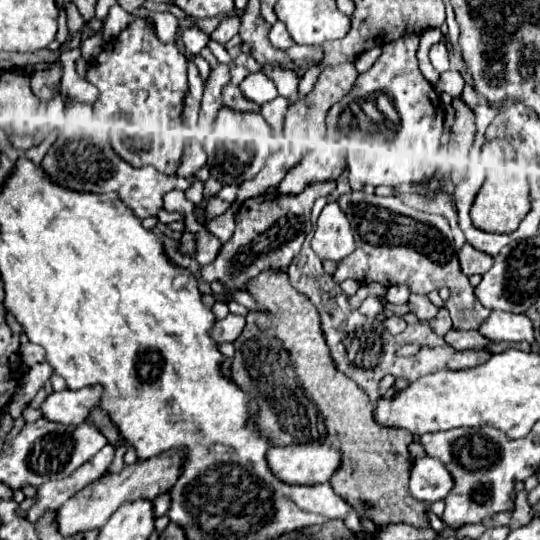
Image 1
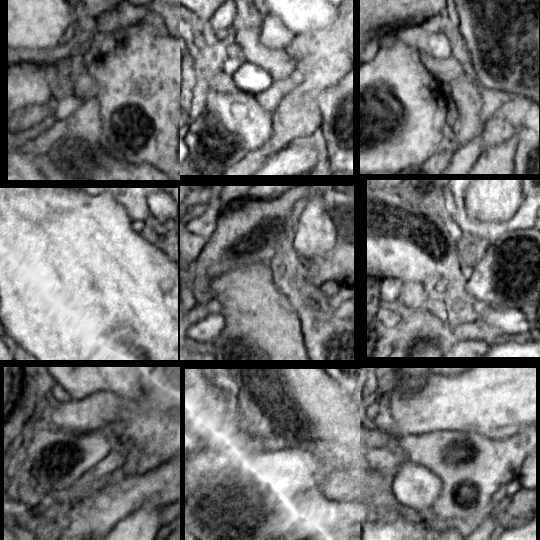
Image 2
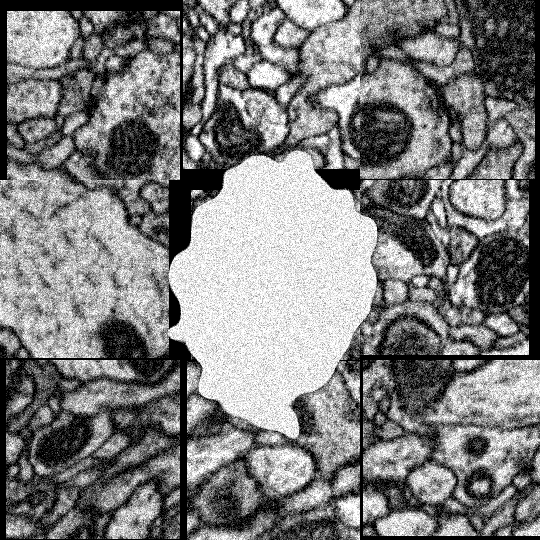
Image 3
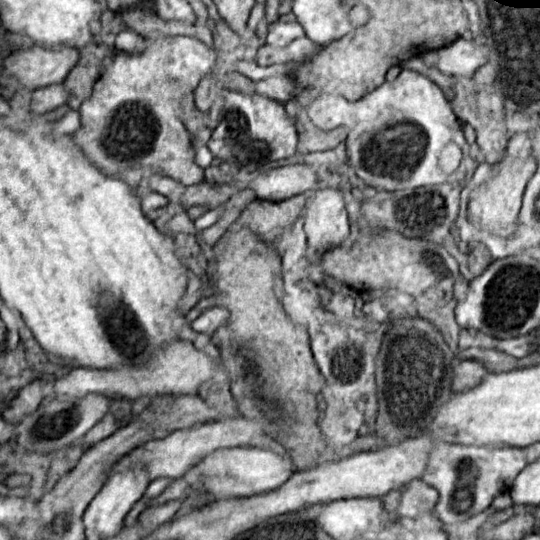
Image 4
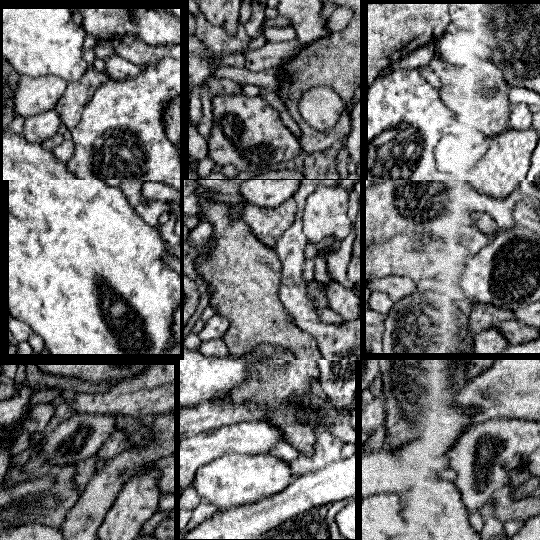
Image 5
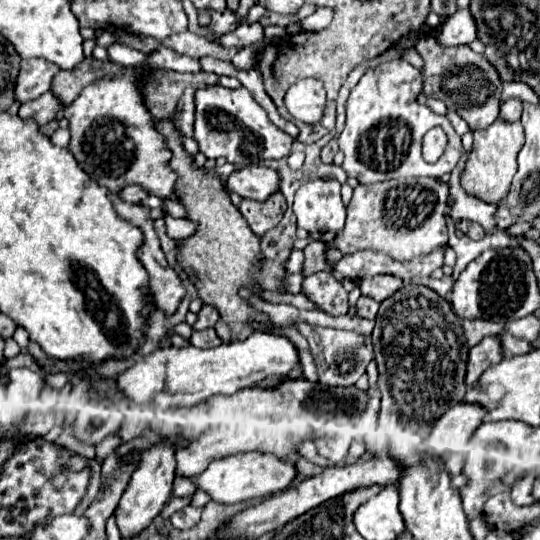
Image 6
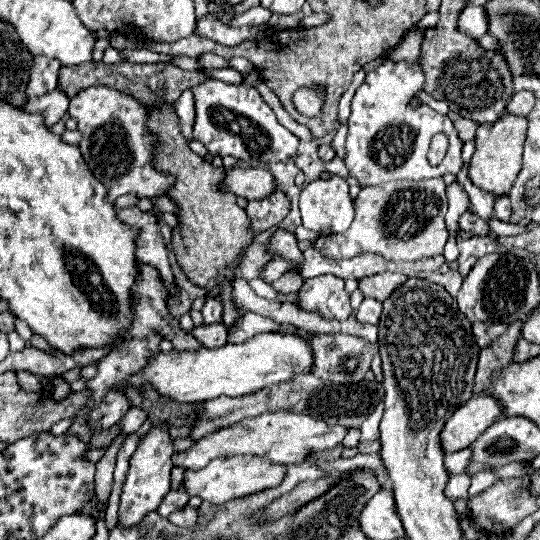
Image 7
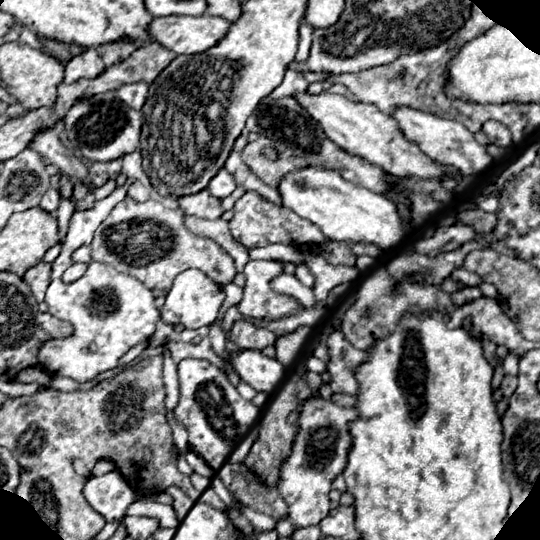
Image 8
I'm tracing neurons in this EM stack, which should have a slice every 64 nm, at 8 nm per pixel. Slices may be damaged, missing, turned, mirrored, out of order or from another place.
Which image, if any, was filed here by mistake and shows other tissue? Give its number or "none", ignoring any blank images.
none

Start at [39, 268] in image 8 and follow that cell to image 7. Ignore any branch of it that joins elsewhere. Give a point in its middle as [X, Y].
[466, 129]

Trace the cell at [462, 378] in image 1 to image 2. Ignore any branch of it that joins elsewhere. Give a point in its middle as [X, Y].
[501, 394]

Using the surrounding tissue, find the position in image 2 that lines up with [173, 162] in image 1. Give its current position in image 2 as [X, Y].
[168, 157]

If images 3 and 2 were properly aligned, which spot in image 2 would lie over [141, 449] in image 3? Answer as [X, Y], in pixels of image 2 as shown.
[143, 462]

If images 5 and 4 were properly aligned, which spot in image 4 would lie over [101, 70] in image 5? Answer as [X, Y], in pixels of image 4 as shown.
[115, 45]

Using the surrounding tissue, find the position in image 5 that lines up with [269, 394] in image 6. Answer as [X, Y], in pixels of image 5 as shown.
[267, 398]

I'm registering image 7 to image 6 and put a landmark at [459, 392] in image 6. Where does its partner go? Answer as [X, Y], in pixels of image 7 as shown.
[464, 393]

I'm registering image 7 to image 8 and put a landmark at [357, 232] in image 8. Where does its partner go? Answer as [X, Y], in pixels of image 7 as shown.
[239, 354]

